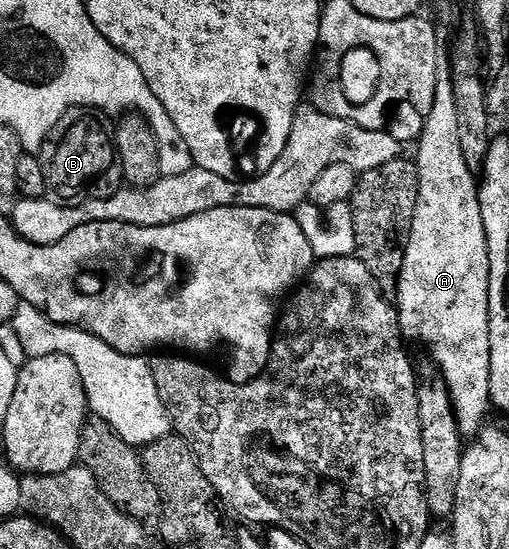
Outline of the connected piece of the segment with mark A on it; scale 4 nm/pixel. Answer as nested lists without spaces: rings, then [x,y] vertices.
[[[445,61],[438,62],[437,65],[437,81],[435,85],[435,105],[431,109],[431,113],[425,116],[425,128],[421,134],[421,138],[415,144],[415,162],[417,172],[419,173],[419,197],[417,198],[417,208],[415,209],[415,217],[411,225],[411,233],[409,234],[409,244],[405,250],[403,257],[403,269],[401,275],[397,279],[395,288],[395,310],[397,312],[397,321],[401,325],[401,334],[406,340],[418,339],[423,346],[429,347],[429,355],[433,358],[436,370],[444,379],[449,396],[453,402],[453,408],[457,414],[457,426],[461,429],[462,436],[476,437],[481,434],[486,426],[489,411],[491,412],[491,364],[490,364],[490,338],[488,336],[488,253],[487,253],[487,236],[483,229],[483,214],[480,213],[479,193],[478,193],[478,176],[467,165],[466,158],[463,157],[463,148],[459,145],[458,134],[458,110],[455,109],[455,97],[453,96],[453,88],[455,86],[452,77],[452,69],[450,64]]]

